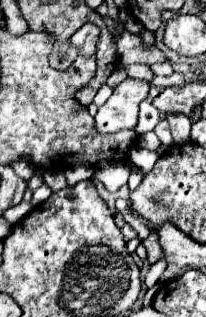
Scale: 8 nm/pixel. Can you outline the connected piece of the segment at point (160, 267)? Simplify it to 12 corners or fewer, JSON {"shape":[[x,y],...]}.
{"shape":[[165,258],[151,265],[145,276],[147,288],[160,279],[167,262]]}

